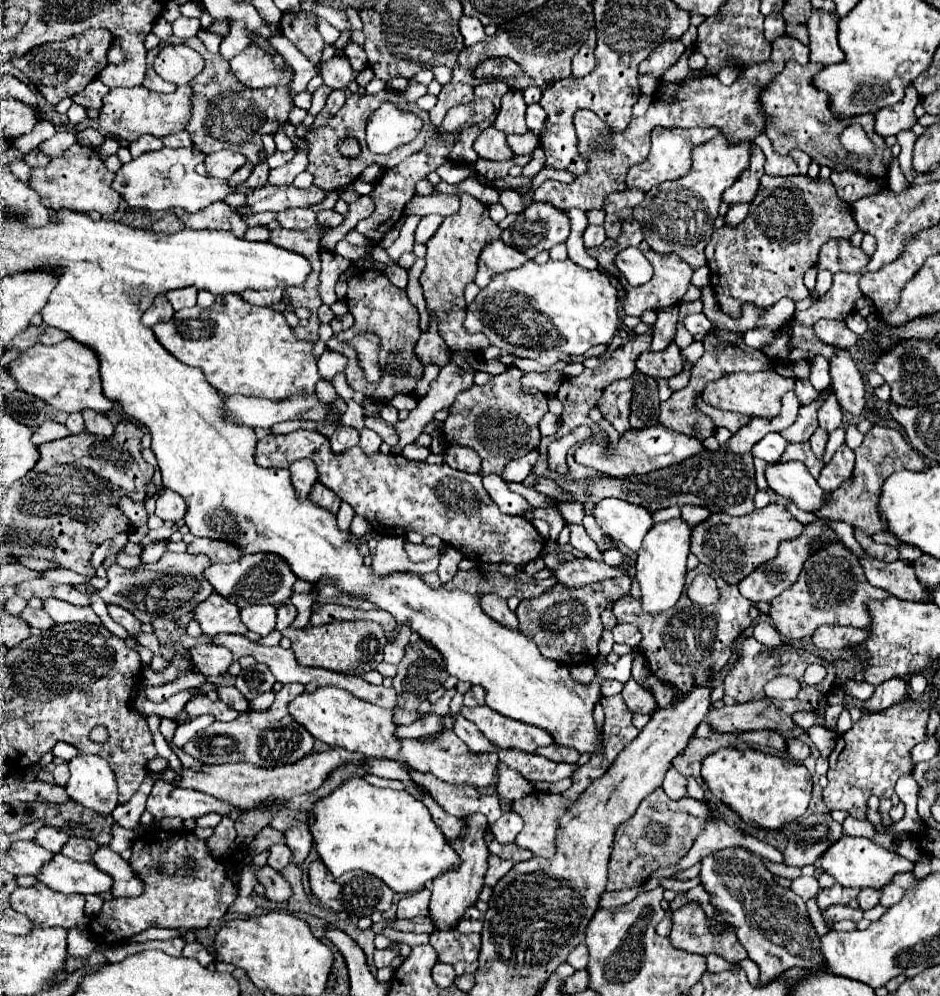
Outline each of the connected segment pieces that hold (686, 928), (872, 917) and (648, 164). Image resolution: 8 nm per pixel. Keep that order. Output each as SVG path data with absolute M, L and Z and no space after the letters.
M690 901L674 911L670 941L676 949L684 949L698 955L716 953L732 963L740 963L748 957L732 927L726 927L720 933L708 927L712 925L704 909L696 901Z
M876 905L874 909L864 911L864 917L862 917L862 921L858 923L858 929L866 929L866 927L870 927L870 923L878 921L884 913L886 913L886 907L884 907L884 905Z
M656 127L652 131L650 155L636 169L628 171L626 185L648 191L648 189L656 187L656 185L660 185L664 181L688 175L690 169L692 169L692 149L706 143L706 141L710 141L718 133L720 133L718 127L710 127L710 129L666 129L666 127Z

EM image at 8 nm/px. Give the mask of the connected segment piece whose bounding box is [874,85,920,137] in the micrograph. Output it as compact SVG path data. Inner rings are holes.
M910 85L906 89L906 95L902 101L898 101L896 105L890 105L886 109L876 111L876 133L882 137L890 137L900 133L902 129L912 129L916 123L916 115L914 115L914 107L920 103L920 95L916 93L916 89Z

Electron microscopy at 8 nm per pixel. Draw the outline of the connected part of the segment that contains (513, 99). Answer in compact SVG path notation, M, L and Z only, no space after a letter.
M508 91L502 97L502 109L494 121L494 127L504 133L524 133L528 131L524 121L526 103L522 97L522 91Z

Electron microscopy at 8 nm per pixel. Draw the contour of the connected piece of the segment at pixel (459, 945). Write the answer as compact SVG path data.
M457 929L431 934L430 945L438 953L438 961L456 967L456 975L476 973L480 955L480 935L464 935Z

